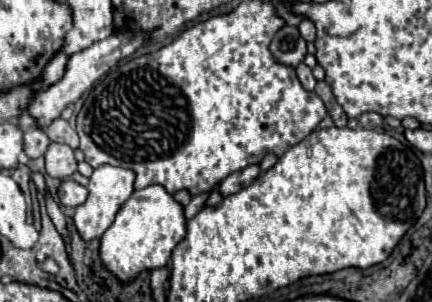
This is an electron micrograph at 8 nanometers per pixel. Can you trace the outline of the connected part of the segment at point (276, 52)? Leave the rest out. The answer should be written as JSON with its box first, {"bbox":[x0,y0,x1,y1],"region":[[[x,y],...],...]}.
{"bbox":[270,25,306,69],"region":[[[284,25],[272,37],[270,51],[278,63],[296,69],[306,57],[306,41],[298,33],[298,27]]]}

